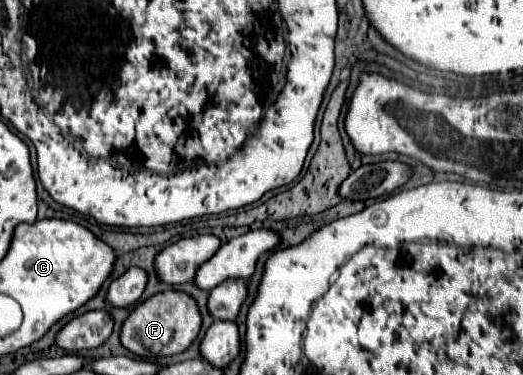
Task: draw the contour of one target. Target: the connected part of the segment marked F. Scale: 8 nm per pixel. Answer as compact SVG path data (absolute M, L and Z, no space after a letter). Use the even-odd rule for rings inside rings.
M161 292L139 304L121 328L121 346L141 358L163 358L173 356L189 348L201 328L201 316L195 300L183 292Z

